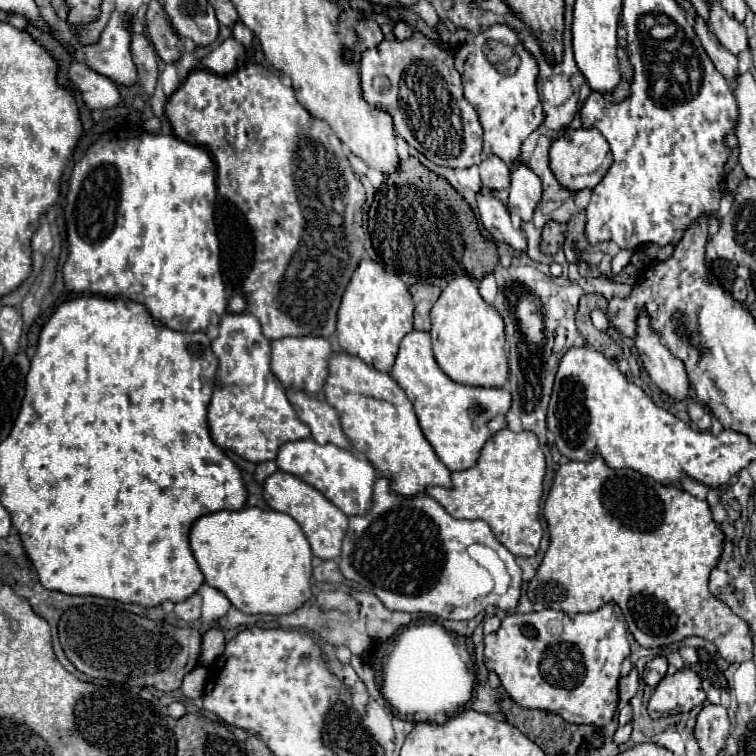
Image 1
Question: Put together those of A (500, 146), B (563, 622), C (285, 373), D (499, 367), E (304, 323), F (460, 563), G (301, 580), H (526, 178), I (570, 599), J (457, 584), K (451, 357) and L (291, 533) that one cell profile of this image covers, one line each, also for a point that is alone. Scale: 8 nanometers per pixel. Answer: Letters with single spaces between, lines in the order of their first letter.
A
B
C
D K
E
F J
G L
H
I

